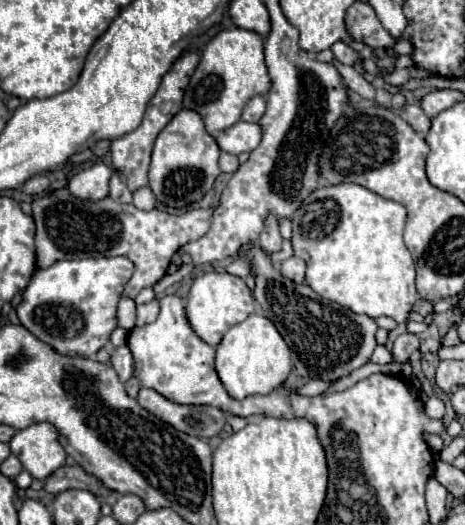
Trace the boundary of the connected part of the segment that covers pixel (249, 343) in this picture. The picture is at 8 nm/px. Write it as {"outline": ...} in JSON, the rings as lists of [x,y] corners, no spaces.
{"outline":[[[254,312],[244,322],[232,326],[216,346],[216,370],[226,392],[236,400],[252,394],[270,394],[284,384],[292,370],[290,348],[276,326],[264,314]]]}

